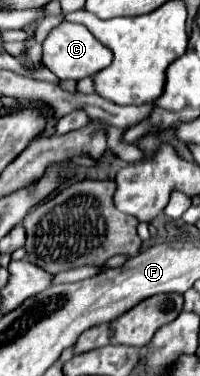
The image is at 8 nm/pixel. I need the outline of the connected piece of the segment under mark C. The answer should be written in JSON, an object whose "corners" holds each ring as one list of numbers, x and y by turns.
{"corners":[[60,23,58,27,54,27,48,33,48,37,44,39,42,47,44,47,42,65,46,65,58,79,74,79,74,81,78,81,78,79,84,79,88,75,94,75,94,73,102,71,112,61,110,49,106,49,106,45,102,45,80,23]]}

